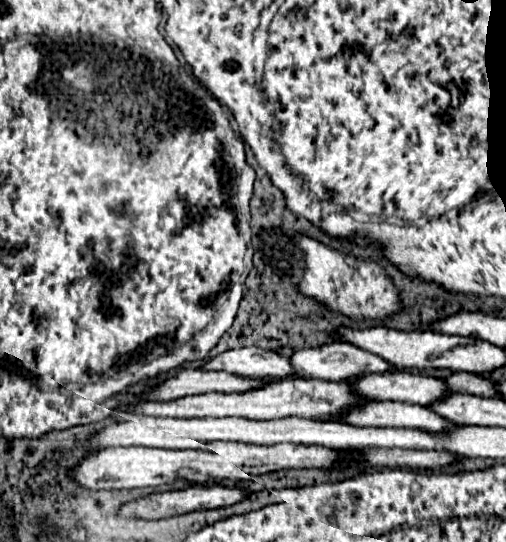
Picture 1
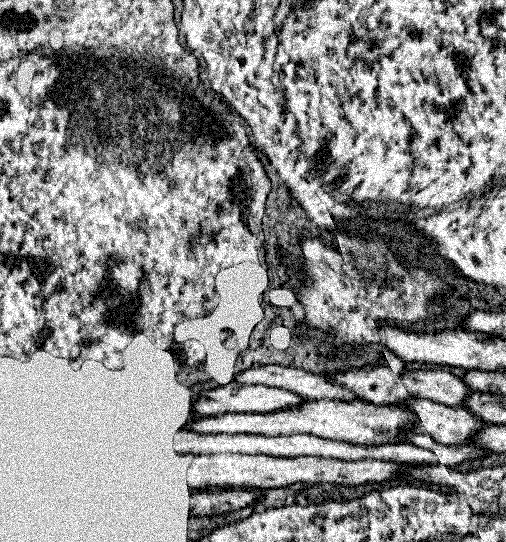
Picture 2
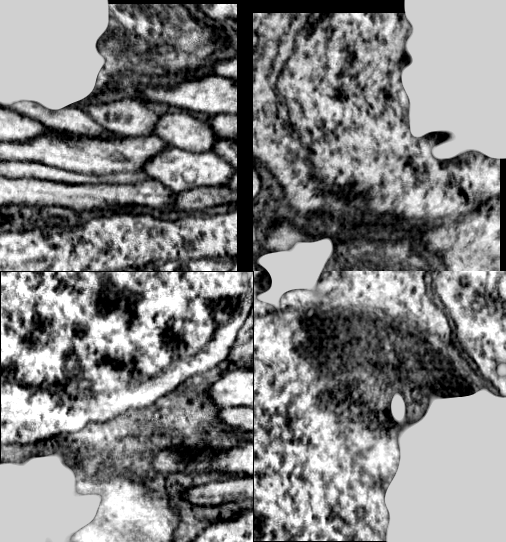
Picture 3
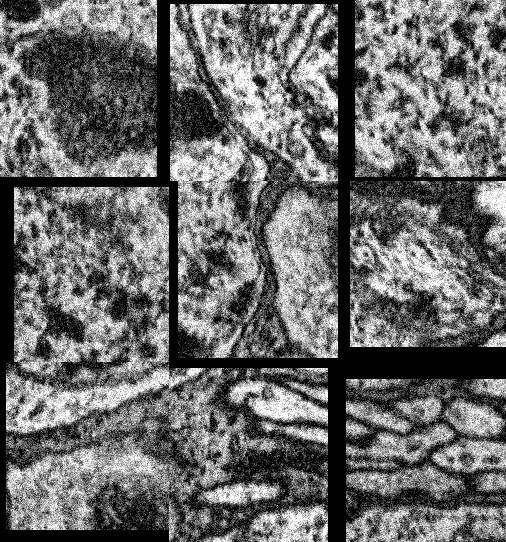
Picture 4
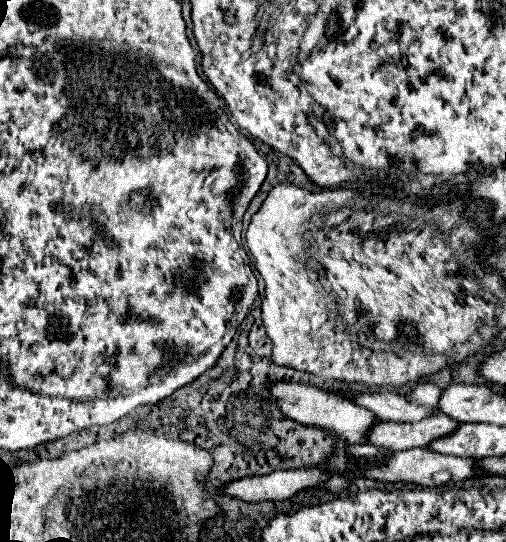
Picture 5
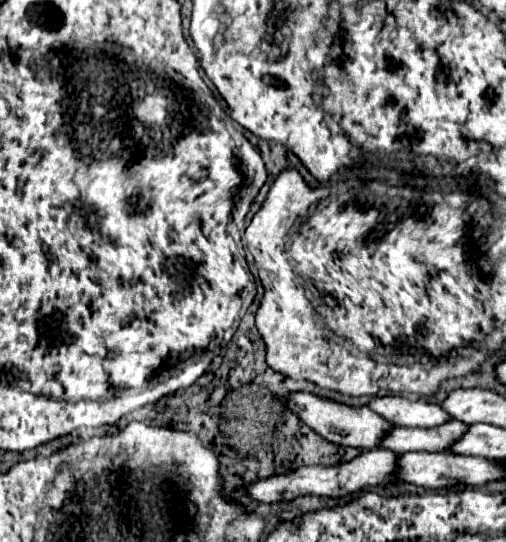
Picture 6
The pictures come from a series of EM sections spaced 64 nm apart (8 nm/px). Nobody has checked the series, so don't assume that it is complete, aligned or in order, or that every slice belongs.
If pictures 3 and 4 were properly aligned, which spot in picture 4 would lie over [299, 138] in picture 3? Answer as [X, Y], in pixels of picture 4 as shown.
[307, 129]

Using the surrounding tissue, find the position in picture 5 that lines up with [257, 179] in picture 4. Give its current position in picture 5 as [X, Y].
[256, 175]

